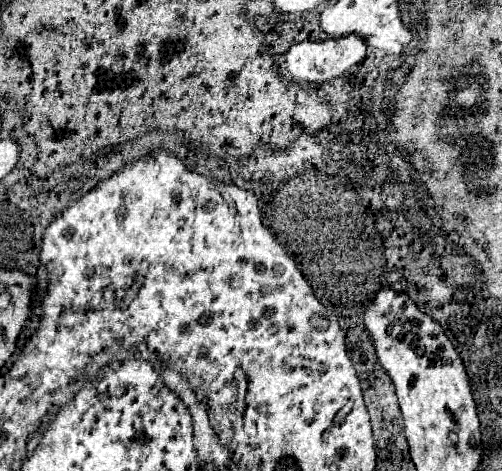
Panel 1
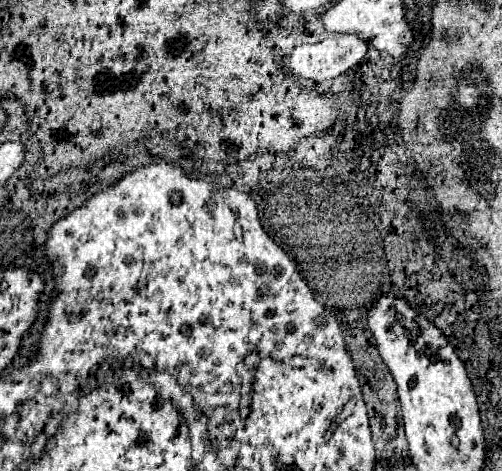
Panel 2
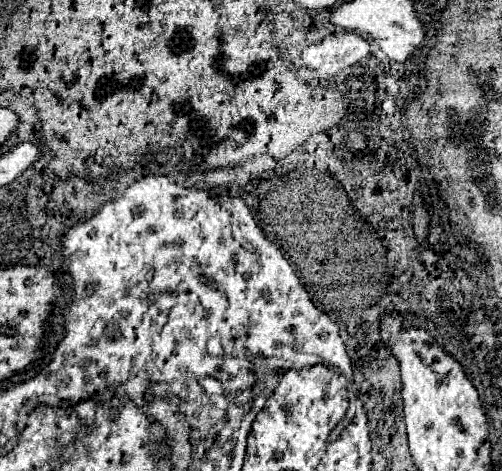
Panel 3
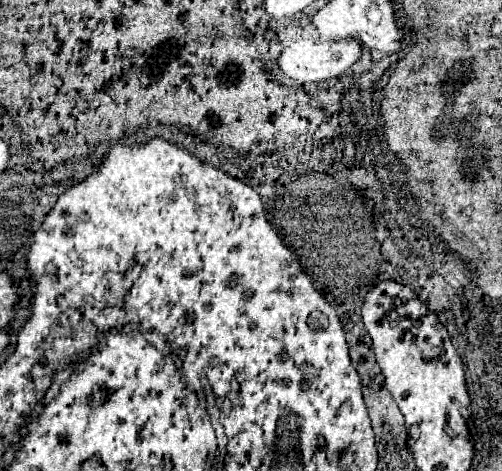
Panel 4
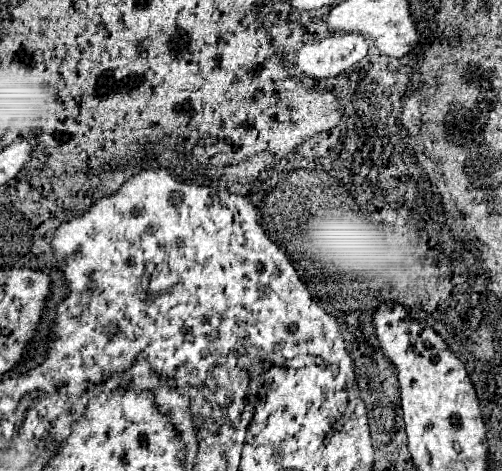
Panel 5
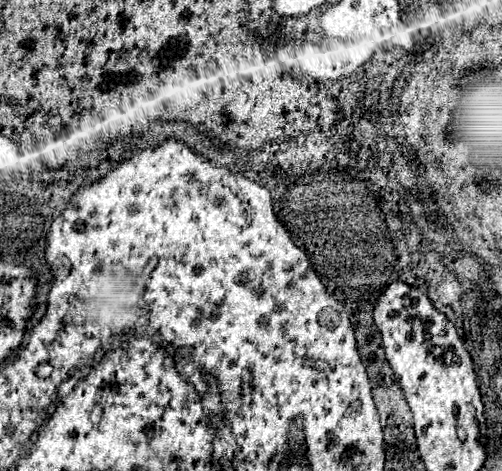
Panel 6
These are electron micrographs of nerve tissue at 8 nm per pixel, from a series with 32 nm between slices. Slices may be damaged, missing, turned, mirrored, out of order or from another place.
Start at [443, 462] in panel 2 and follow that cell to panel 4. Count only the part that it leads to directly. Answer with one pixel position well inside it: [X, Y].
[413, 349]

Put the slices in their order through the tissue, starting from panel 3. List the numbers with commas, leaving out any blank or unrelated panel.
3, 5, 2, 1, 6, 4

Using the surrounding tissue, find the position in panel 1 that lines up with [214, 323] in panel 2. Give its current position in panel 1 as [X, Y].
[214, 323]

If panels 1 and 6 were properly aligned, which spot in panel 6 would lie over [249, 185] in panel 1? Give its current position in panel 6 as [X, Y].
[261, 182]

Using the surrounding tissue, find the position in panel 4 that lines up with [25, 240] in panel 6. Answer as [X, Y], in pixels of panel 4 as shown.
[14, 247]

